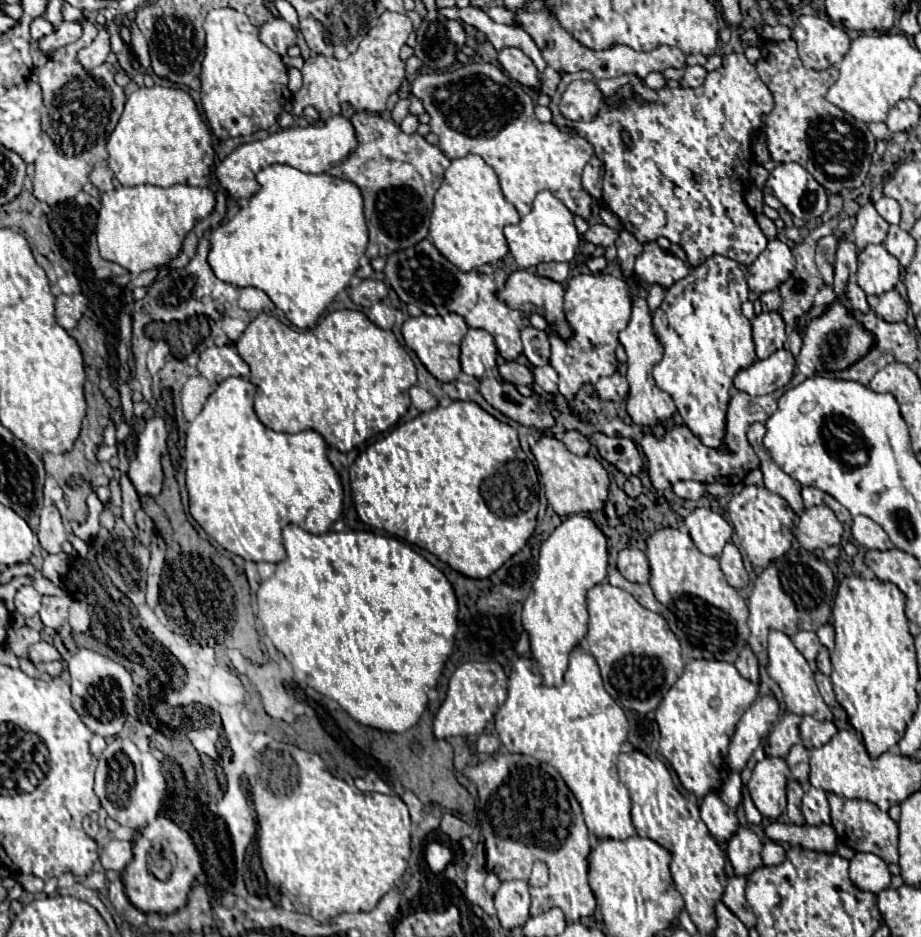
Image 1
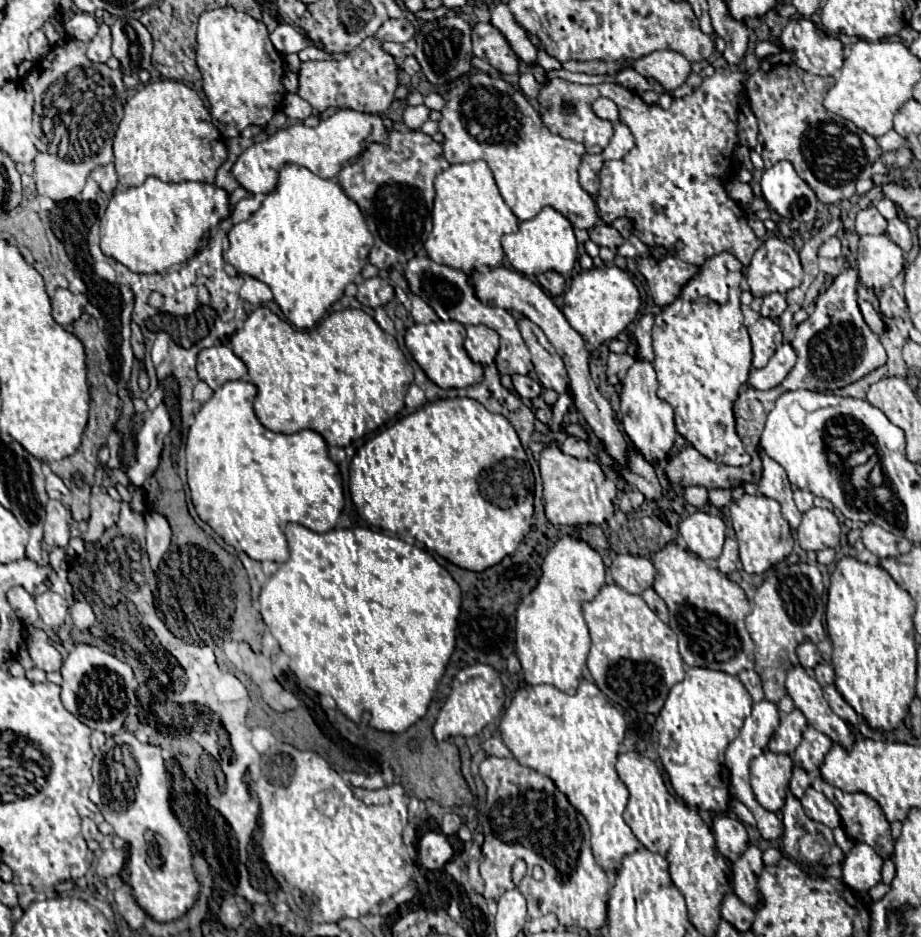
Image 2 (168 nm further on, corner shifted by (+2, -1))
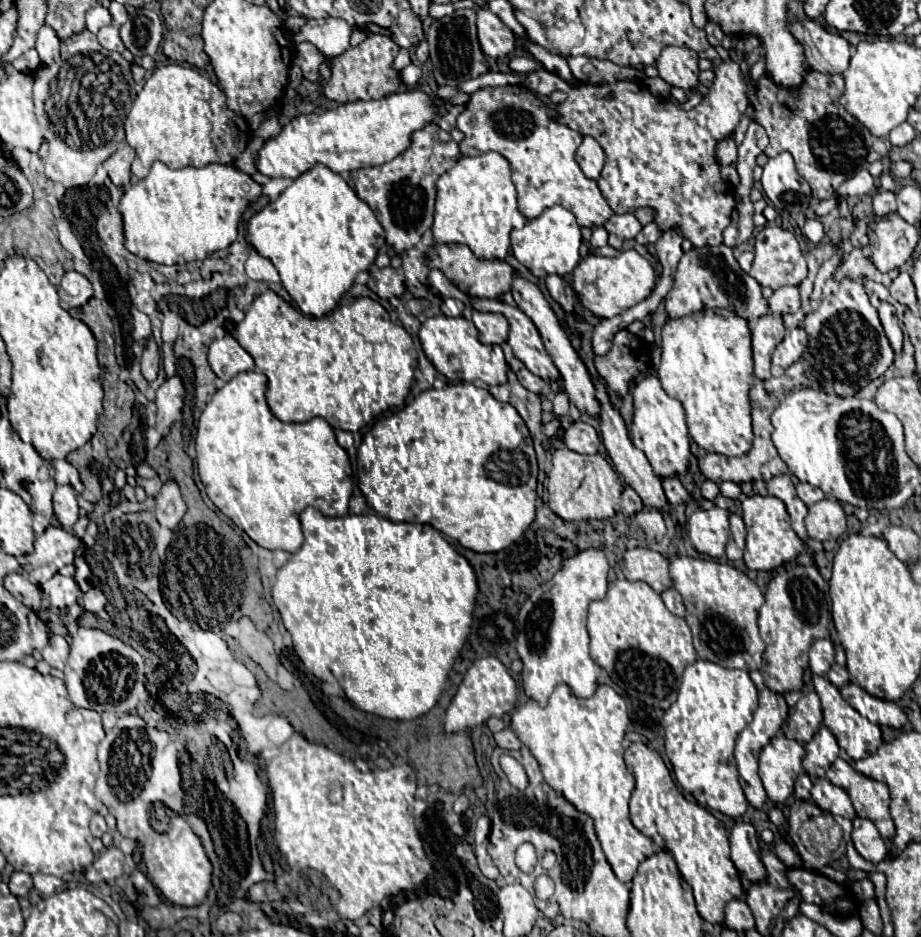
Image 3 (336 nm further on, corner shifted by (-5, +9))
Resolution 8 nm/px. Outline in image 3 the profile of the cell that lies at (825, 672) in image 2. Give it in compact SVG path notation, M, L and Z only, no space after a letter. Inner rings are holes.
M835 664L835 668L831 668L831 672L827 674L827 678L829 678L831 684L837 686L837 688L843 688L843 686L847 686L847 684L851 682L847 668L843 668L843 666L839 666L839 664Z

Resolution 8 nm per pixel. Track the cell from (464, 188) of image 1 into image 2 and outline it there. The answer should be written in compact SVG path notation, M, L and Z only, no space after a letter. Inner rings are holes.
M484 160L468 164L452 164L440 172L434 180L436 198L432 210L434 230L428 236L424 248L436 264L446 264L464 272L472 272L480 266L496 268L504 260L500 238L506 232L518 230L518 218L506 206L500 190L494 182L492 170Z

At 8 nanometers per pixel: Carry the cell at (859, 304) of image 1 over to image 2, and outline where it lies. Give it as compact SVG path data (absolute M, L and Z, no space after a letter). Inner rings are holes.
M860 300L860 312L862 312L862 316L864 316L866 324L872 328L872 332L874 332L874 334L880 334L880 330L884 330L882 318L880 318L880 314L872 308L872 304L870 304L870 302Z

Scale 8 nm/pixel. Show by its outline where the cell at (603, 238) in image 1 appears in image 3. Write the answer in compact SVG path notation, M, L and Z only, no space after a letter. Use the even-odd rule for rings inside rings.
M621 214L621 216L611 216L611 220L607 220L605 230L611 234L617 234L623 240L633 240L639 232L641 232L641 224L633 214Z

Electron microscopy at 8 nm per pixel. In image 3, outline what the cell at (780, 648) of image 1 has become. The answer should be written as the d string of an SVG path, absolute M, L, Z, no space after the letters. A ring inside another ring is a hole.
M815 676L813 684L815 684L815 692L819 694L821 706L823 706L823 716L825 716L823 726L827 726L833 732L833 736L837 738L837 744L847 752L847 756L851 760L861 760L861 758L867 758L867 756L875 754L877 748L883 744L881 728L877 724L871 724L859 712L855 712L855 708L851 708L851 704L847 704L847 700L841 696L839 688L835 688L827 678L823 678L823 676L817 678Z

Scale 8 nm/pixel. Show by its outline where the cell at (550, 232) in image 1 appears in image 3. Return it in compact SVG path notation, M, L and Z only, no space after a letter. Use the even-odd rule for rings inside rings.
M551 206L539 218L527 222L521 230L511 232L511 246L515 258L529 268L529 272L537 278L545 278L547 274L565 276L571 274L573 268L579 264L579 246L581 246L581 230L575 216L561 208Z

